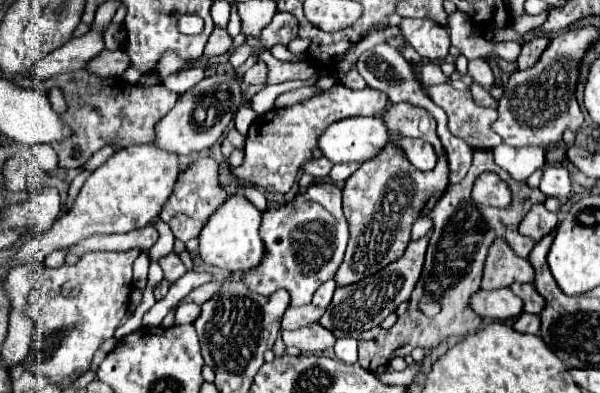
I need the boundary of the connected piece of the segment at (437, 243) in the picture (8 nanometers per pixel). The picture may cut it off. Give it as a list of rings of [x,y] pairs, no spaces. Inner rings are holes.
[[[476,151],[468,175],[462,179],[462,183],[448,187],[442,199],[436,203],[434,211],[430,213],[434,221],[434,229],[432,229],[430,245],[426,251],[426,263],[412,291],[408,311],[400,315],[398,321],[388,331],[382,331],[376,327],[376,329],[370,329],[358,335],[358,363],[366,371],[374,373],[380,367],[386,367],[394,357],[408,357],[412,349],[416,347],[430,351],[430,349],[436,349],[448,337],[466,337],[468,333],[478,331],[482,327],[482,317],[472,311],[470,297],[480,291],[482,269],[484,269],[488,249],[496,237],[502,237],[508,241],[510,249],[518,257],[528,257],[534,247],[534,241],[530,237],[520,235],[518,225],[524,219],[524,215],[530,211],[530,207],[534,203],[544,203],[544,199],[546,197],[542,195],[540,189],[530,189],[528,185],[514,181],[504,169],[500,169],[492,159],[492,151]],[[486,171],[496,173],[510,185],[510,191],[512,191],[510,207],[492,209],[492,207],[484,207],[472,201],[470,197],[472,183],[476,181],[478,175]],[[432,301],[438,301],[442,309],[438,315],[426,317],[418,309],[418,305],[432,303]]]

